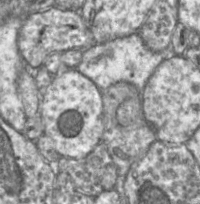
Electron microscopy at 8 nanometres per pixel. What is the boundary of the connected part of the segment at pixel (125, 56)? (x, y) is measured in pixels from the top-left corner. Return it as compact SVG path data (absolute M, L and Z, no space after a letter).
M136 32L126 37L87 47L83 50L82 61L76 69L93 81L101 91L121 81L128 82L142 91L159 64L172 55L175 54L172 52L171 44L164 51L153 52L146 47L140 34Z

